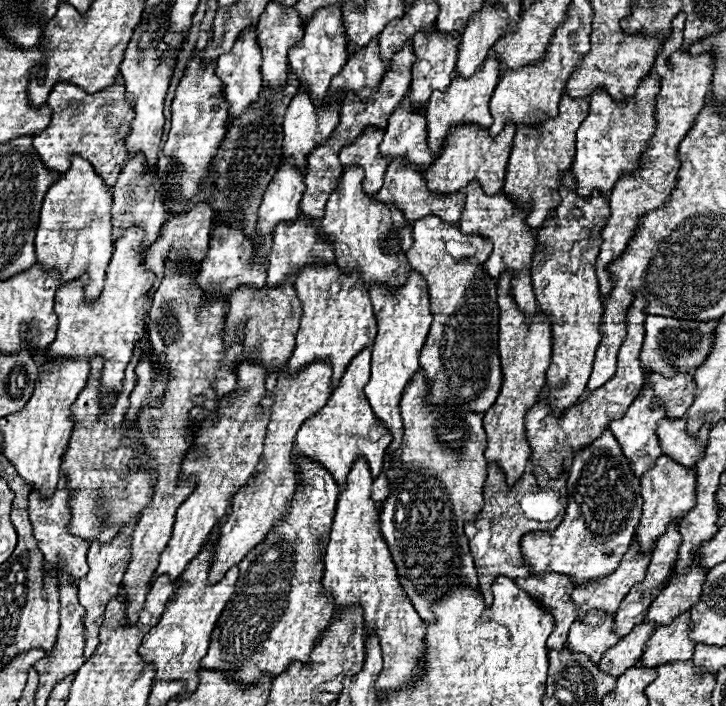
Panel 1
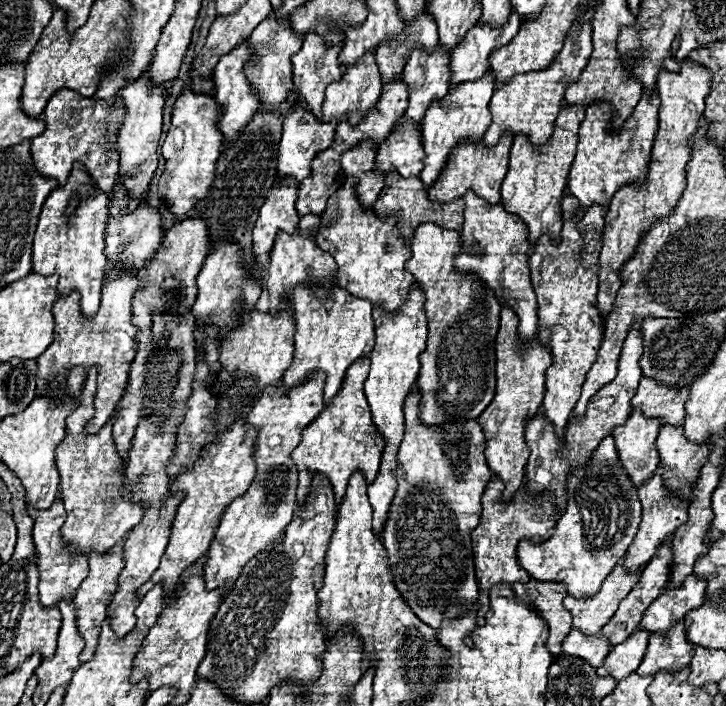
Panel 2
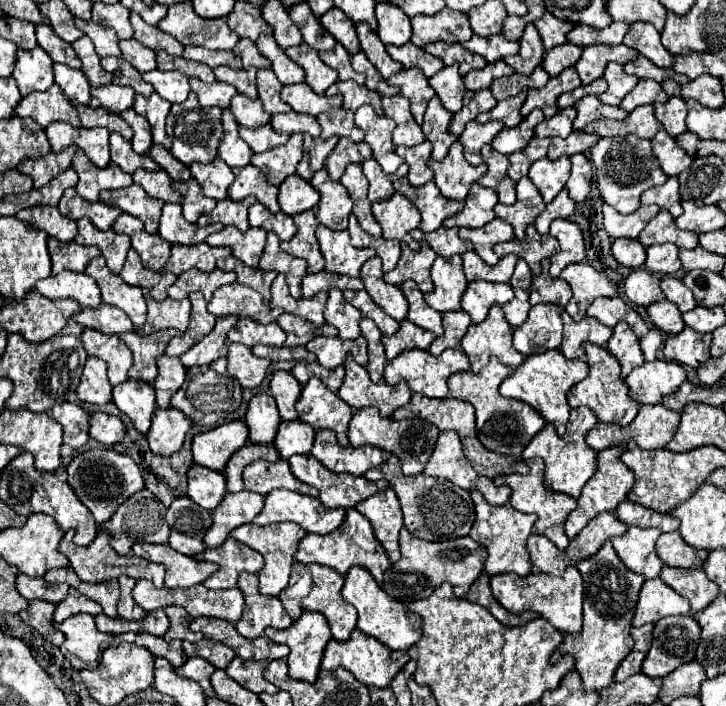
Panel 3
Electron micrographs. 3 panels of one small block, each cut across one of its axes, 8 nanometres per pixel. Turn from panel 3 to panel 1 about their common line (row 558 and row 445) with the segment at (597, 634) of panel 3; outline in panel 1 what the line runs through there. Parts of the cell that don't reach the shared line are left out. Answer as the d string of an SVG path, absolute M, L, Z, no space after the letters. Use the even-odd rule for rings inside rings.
M604 430L590 446L584 446L570 466L570 478L568 478L568 508L564 514L564 520L558 524L552 532L528 532L528 536L522 536L522 554L526 564L532 566L532 572L558 572L568 574L576 582L576 586L586 584L588 580L602 578L612 574L624 554L630 548L630 542L634 538L638 520L642 516L642 496L640 496L640 478L634 476L618 440L612 436L610 430Z

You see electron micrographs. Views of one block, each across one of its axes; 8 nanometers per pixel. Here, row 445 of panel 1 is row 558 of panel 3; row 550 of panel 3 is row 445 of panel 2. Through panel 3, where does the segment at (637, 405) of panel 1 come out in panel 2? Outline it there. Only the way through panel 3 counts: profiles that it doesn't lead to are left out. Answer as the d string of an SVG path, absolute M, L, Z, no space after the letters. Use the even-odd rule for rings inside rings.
M634 408L626 424L612 430L620 460L636 486L642 486L642 482L646 482L660 464L656 450L656 436L660 426L660 420L644 418L640 408Z

